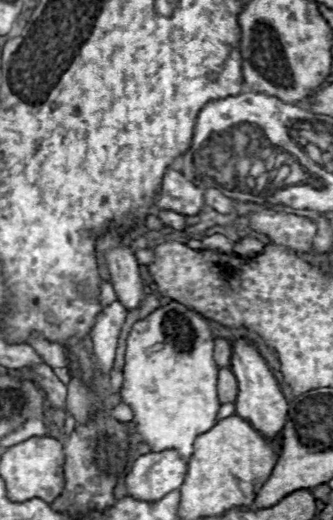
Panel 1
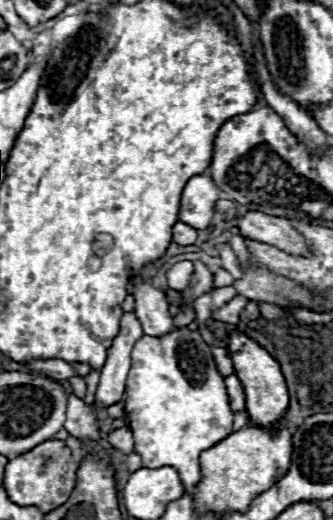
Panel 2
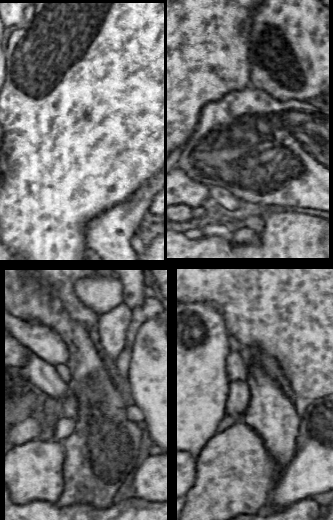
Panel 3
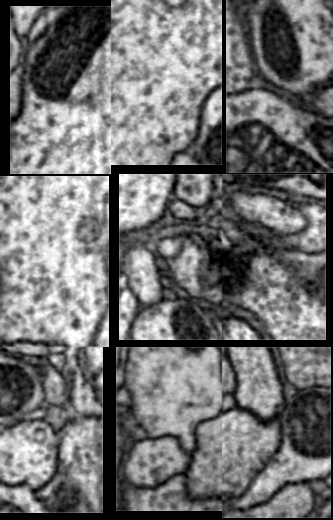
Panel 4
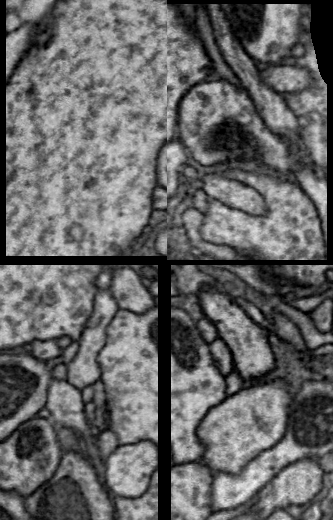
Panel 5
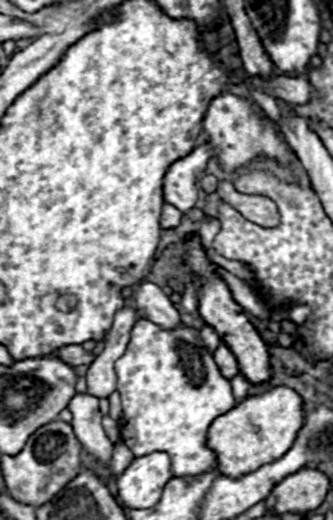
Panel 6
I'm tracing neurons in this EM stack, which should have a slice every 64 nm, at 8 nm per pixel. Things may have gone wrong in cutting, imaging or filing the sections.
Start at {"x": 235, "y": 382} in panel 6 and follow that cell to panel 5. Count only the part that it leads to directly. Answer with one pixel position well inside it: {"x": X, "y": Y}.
{"x": 234, "y": 383}

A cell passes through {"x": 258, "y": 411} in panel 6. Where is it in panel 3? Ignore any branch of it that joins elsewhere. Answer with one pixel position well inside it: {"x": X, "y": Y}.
{"x": 235, "y": 475}

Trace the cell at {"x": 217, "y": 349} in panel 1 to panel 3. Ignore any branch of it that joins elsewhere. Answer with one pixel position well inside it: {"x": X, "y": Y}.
{"x": 237, "y": 370}

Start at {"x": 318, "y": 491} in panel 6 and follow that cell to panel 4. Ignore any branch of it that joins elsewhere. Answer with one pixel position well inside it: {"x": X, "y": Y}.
{"x": 293, "y": 503}

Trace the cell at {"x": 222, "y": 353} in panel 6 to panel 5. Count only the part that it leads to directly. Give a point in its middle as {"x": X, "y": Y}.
{"x": 221, "y": 352}

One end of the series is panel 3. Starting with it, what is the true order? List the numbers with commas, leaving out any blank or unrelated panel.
3, 1, 4, 2, 5, 6

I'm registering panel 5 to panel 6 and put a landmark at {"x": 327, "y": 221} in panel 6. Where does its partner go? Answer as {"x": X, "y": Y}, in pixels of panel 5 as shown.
{"x": 307, "y": 205}

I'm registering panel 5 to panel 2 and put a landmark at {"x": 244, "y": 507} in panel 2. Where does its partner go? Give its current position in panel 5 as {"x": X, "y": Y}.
{"x": 239, "y": 475}

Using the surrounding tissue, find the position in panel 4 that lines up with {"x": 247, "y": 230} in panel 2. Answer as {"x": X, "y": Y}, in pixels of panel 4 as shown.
{"x": 228, "y": 202}

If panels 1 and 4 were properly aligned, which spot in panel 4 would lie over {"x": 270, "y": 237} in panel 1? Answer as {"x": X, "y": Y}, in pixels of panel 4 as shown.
{"x": 267, "y": 227}

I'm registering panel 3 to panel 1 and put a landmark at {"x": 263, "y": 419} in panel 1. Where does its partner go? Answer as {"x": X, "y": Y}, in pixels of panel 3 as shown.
{"x": 273, "y": 424}

